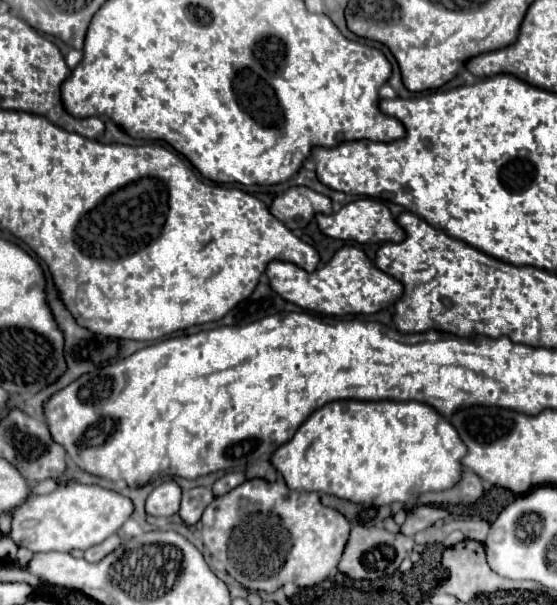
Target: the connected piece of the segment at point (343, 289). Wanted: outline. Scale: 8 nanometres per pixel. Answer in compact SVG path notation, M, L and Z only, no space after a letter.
M355 246L339 248L333 258L317 268L315 272L305 272L303 268L291 262L269 262L265 270L271 288L287 302L297 304L303 310L311 310L325 316L345 316L345 314L375 314L391 304L395 304L401 294L403 286L393 276L375 268L363 250Z

